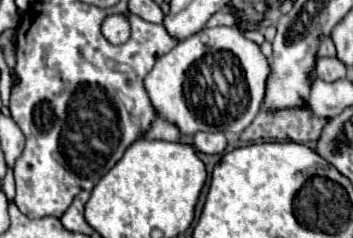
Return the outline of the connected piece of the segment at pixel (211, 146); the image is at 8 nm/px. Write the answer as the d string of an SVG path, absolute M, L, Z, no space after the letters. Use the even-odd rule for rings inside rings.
M199 132L193 136L193 146L203 154L221 154L227 148L223 132Z

